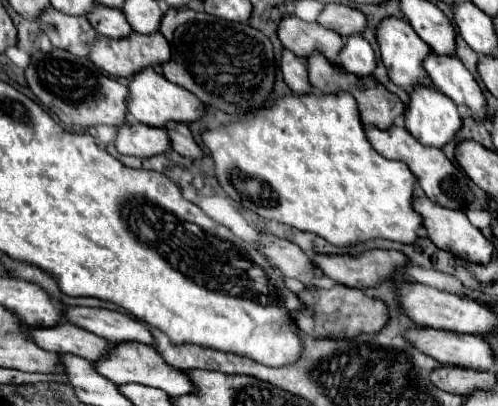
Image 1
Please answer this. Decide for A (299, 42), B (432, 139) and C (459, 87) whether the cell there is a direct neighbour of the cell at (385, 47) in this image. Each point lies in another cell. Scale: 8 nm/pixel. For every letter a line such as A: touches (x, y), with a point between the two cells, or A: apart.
A: apart
B: touches (422, 84)
C: touches (426, 71)

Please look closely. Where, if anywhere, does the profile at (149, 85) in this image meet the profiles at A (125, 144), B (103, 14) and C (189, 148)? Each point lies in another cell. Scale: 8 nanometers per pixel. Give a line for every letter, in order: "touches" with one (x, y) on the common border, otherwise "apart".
A: touches (144, 123)
B: apart
C: touches (175, 121)

